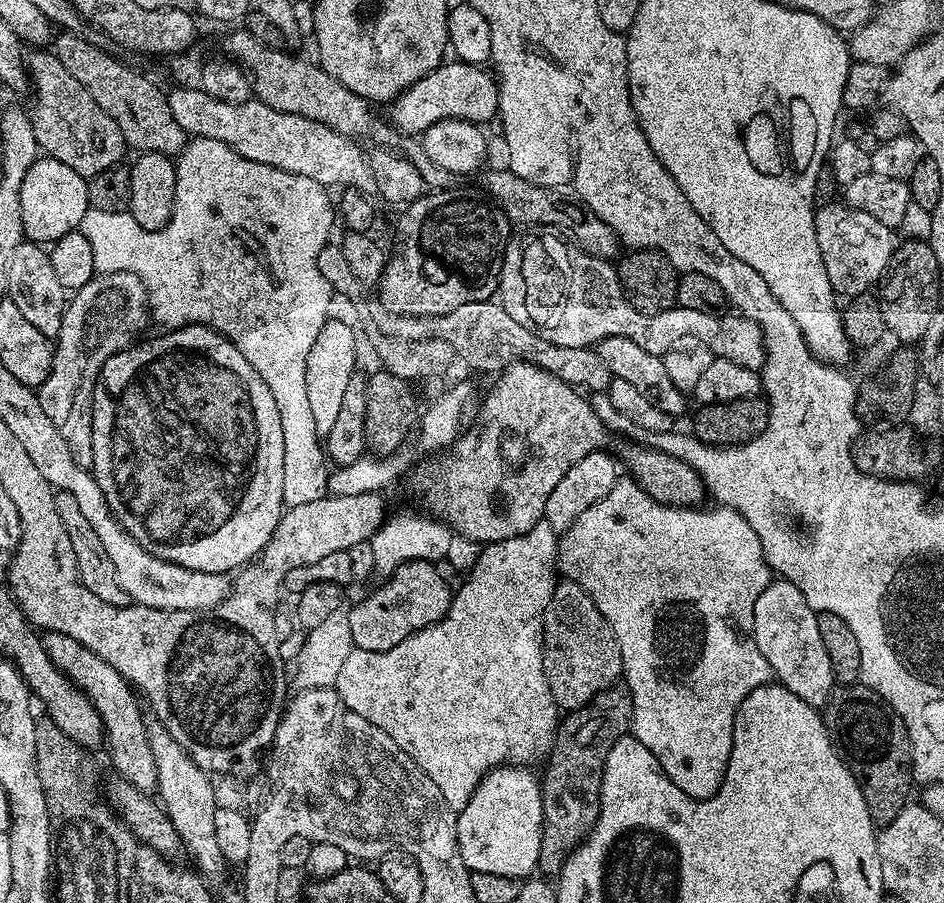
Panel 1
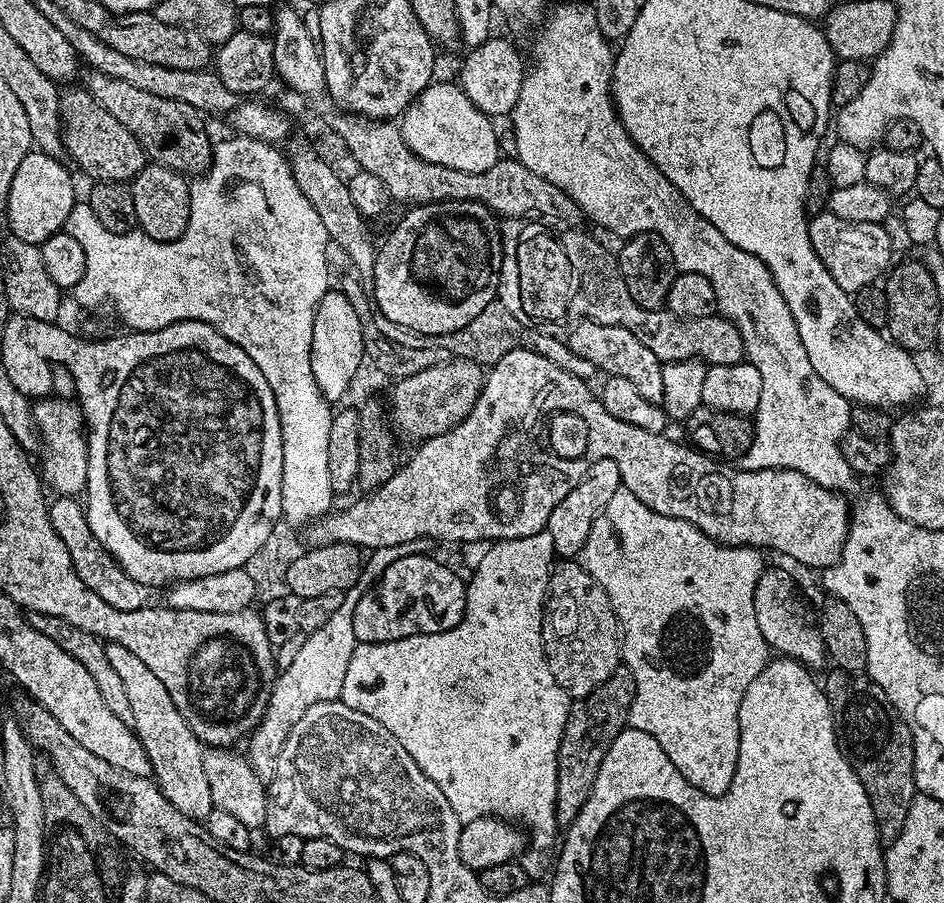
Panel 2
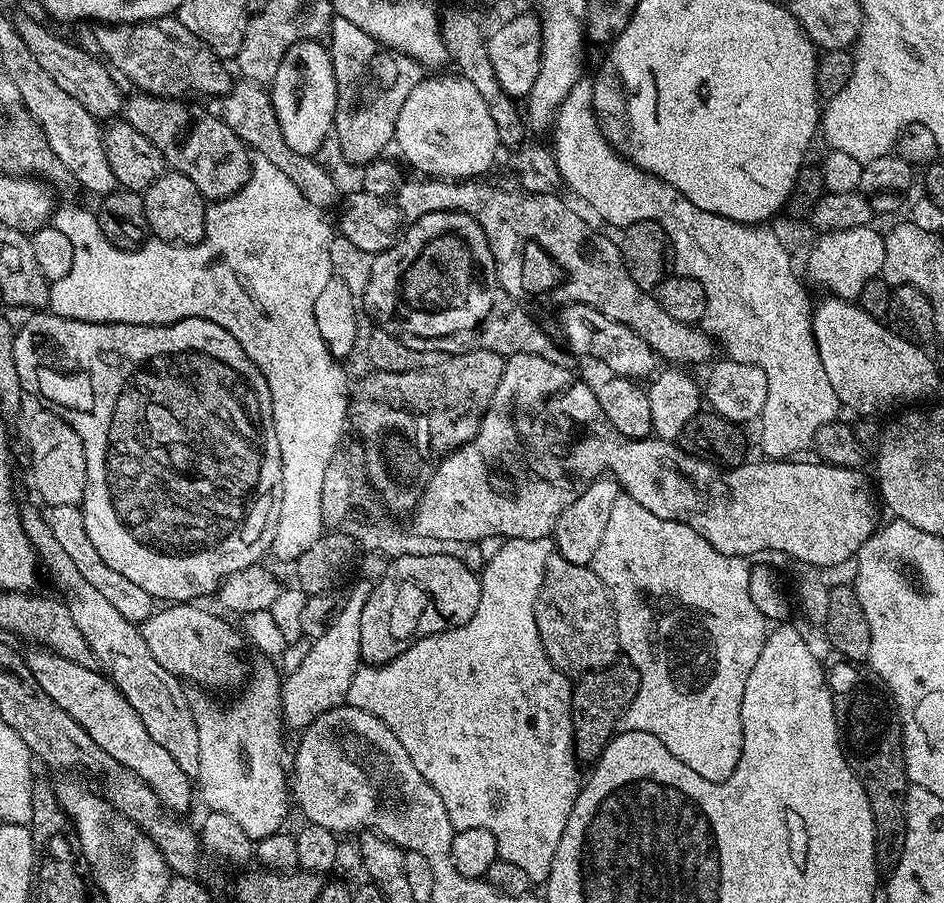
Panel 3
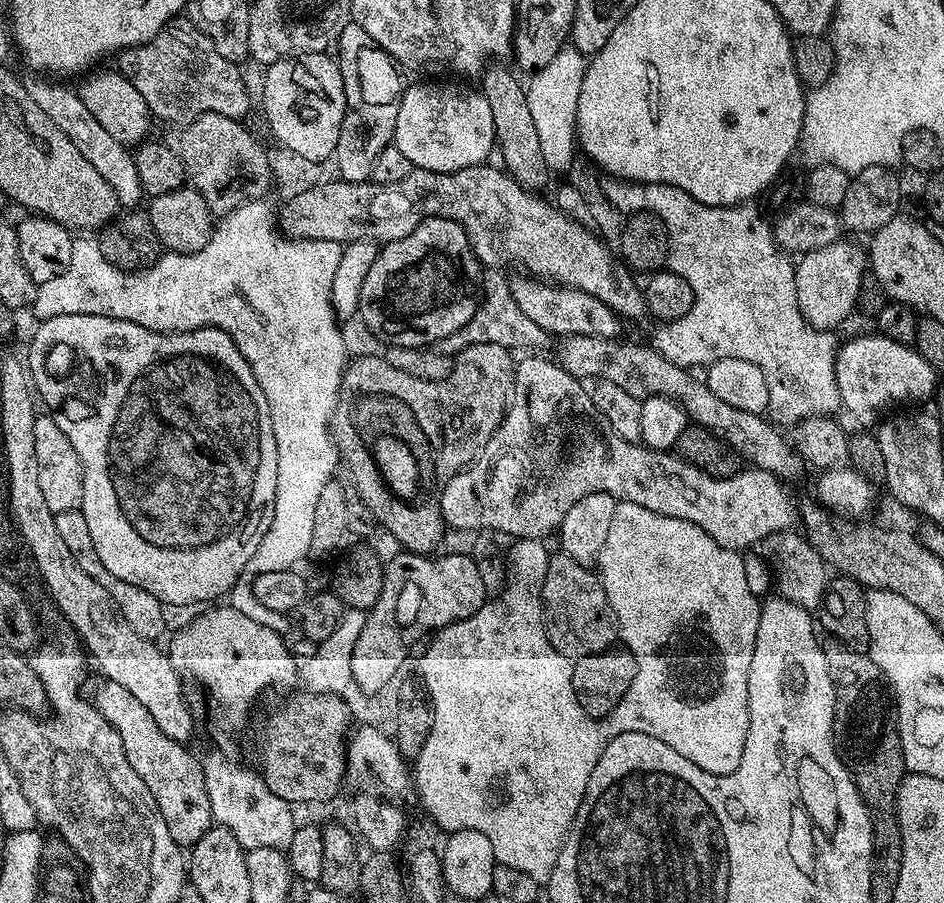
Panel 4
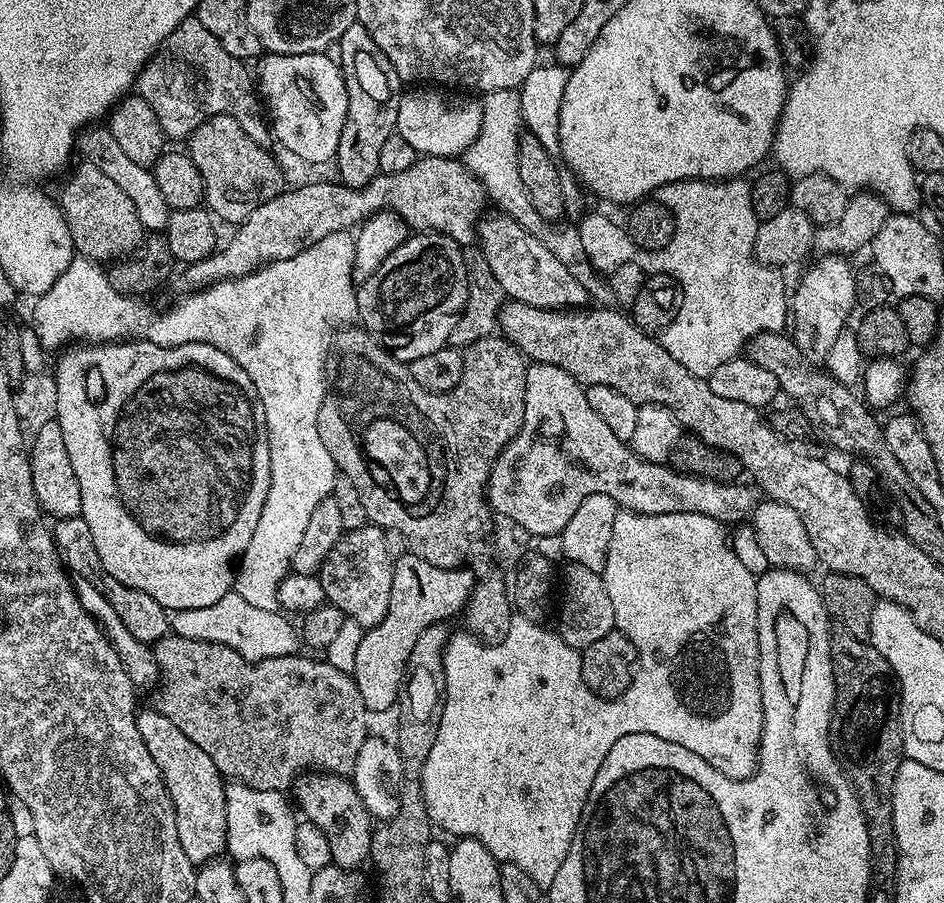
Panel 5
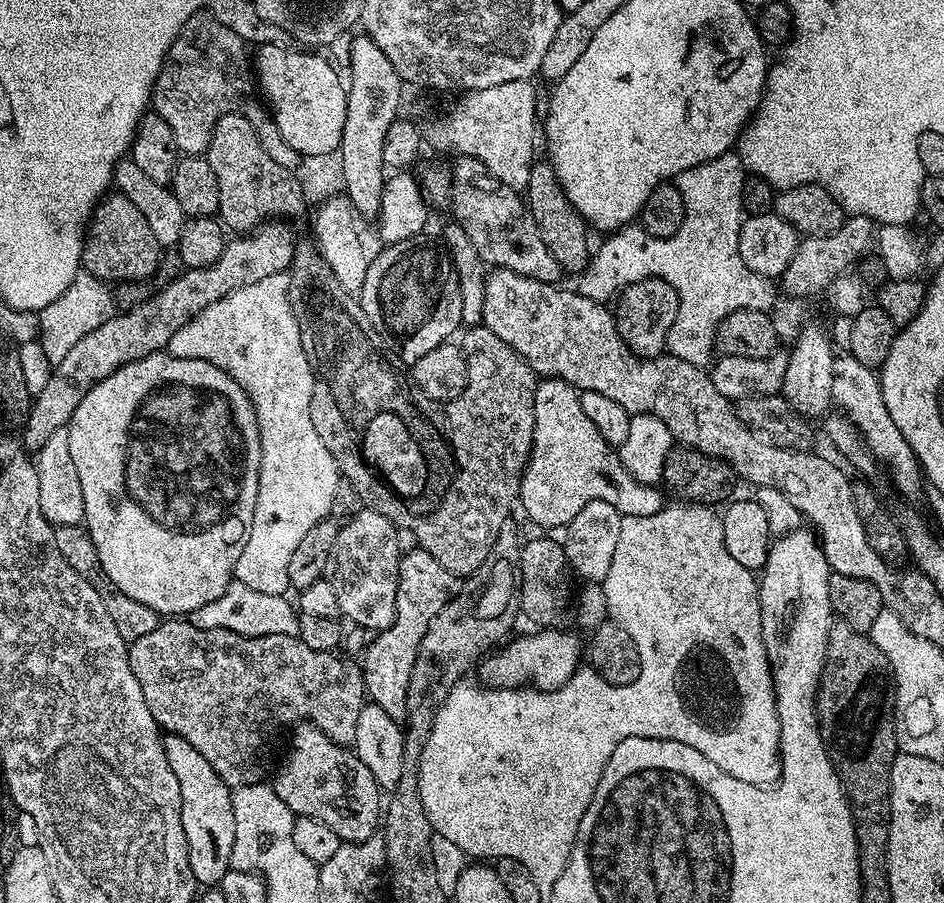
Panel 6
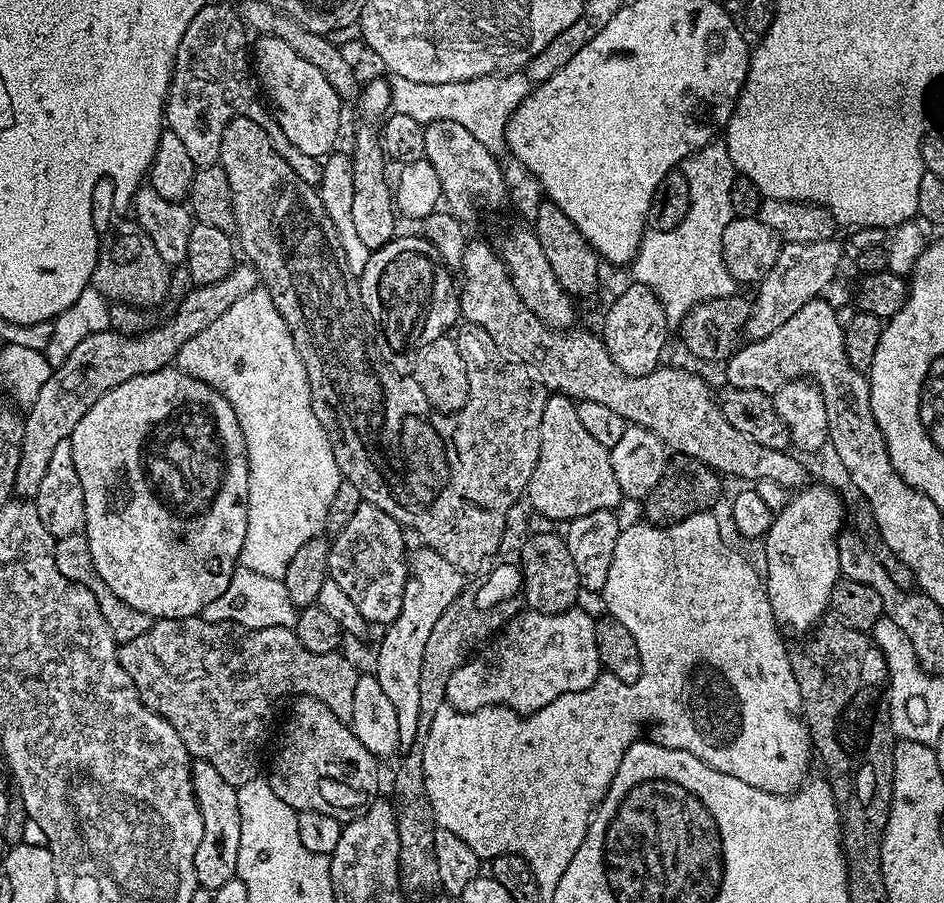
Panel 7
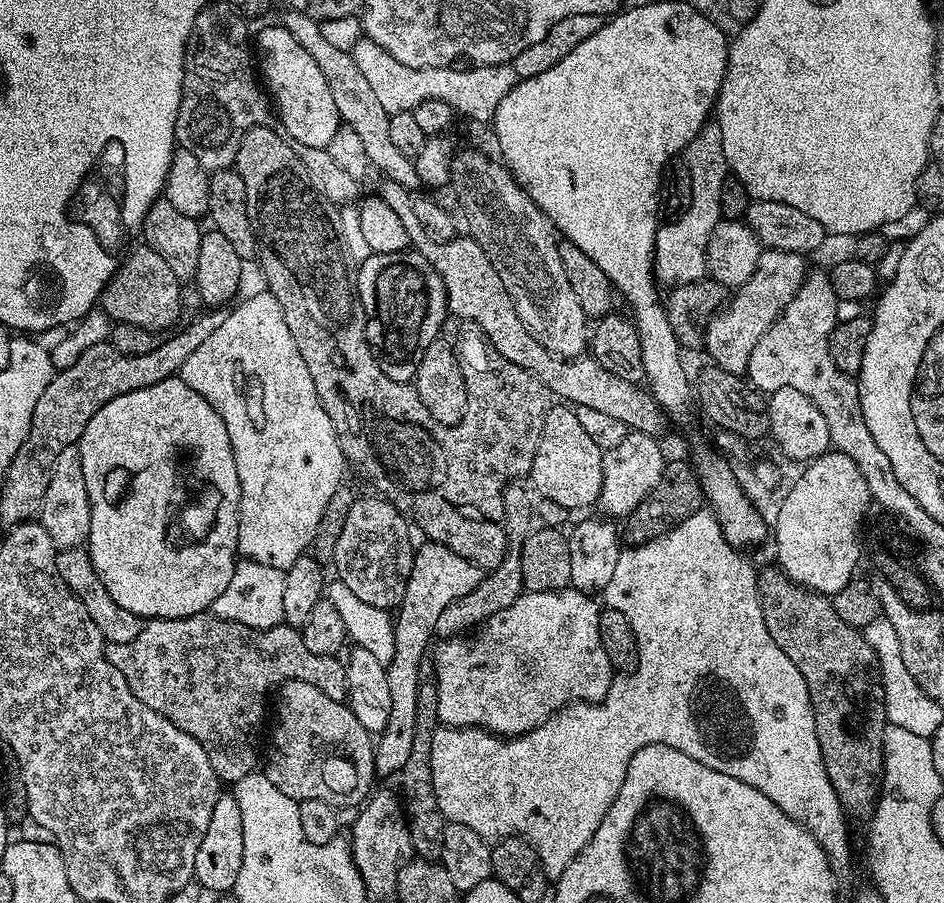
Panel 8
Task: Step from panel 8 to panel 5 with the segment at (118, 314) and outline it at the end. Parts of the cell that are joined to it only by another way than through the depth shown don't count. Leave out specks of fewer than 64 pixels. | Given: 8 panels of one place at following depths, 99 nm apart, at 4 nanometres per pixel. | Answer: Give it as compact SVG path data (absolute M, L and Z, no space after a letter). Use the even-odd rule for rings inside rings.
M80 162L74 168L67 173L68 181L61 186L60 196L58 195L73 249L87 260L97 262L115 262L139 252L146 239L146 230L142 222L138 222L138 210L134 210L134 202L130 202L126 193L116 185L114 178L102 174L98 166Z

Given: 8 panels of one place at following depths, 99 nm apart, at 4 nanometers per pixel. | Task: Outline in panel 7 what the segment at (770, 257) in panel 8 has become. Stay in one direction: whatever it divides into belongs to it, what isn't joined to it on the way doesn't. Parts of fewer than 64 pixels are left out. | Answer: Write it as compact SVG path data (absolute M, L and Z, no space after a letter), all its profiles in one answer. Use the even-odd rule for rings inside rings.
M839 239L826 242L806 242L805 244L785 243L781 247L776 264L766 274L755 289L756 296L752 300L752 313L748 319L746 336L749 341L766 338L766 334L774 334L782 322L794 318L806 302L817 299L828 288L828 283L836 276L840 268L840 259L844 252L840 249Z

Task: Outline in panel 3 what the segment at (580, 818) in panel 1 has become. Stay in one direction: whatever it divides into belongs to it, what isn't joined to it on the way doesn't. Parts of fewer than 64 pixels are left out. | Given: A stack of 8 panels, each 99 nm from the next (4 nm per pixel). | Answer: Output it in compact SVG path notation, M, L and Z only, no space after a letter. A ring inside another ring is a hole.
M617 662L596 672L583 673L575 681L572 689L572 730L574 751L581 761L599 760L602 750L617 731L624 712L638 694L639 685L640 676L627 662Z

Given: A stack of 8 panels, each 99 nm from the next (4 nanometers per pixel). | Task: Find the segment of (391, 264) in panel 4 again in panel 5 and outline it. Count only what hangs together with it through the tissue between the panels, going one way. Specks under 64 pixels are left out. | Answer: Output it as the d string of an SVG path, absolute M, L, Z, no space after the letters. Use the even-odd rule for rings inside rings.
M416 232L409 235L406 242L402 242L402 246L398 246L398 250L394 250L394 254L390 254L386 258L386 262L382 262L382 266L378 266L378 270L374 270L374 274L370 274L368 280L363 281L355 289L356 302L355 311L360 311L359 323L365 332L371 332L379 341L386 342L386 347L397 360L401 362L411 362L418 358L423 358L426 354L434 354L434 350L445 347L451 341L454 334L454 326L458 326L458 318L462 314L462 310L466 306L466 298L468 297L468 261L466 252L462 245L441 232Z

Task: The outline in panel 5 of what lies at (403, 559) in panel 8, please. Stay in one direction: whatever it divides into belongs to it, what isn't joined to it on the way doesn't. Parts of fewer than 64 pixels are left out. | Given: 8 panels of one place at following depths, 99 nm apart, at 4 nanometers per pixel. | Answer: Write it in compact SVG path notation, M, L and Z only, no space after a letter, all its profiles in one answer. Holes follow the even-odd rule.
M368 523L349 529L327 555L318 573L325 601L336 605L347 619L352 619L367 630L385 618L390 604L391 583L395 561L388 554L385 529Z

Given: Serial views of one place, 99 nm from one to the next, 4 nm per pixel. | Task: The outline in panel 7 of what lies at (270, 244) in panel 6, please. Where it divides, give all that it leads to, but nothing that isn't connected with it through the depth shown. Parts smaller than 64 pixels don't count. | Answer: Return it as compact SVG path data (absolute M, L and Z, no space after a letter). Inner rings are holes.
M240 262L230 270L230 274L226 274L226 278L222 278L222 282L193 287L191 289L193 292L185 294L184 301L177 306L176 313L165 324L157 323L148 331L139 334L105 330L92 332L90 338L82 338L82 342L78 342L74 350L70 350L66 362L62 362L62 366L53 371L50 379L42 386L42 390L38 390L38 398L34 398L34 402L27 409L22 434L22 459L18 461L15 495L20 498L36 497L38 486L42 486L42 478L46 474L46 465L50 463L50 454L54 454L54 446L71 437L74 426L82 422L82 414L86 414L86 410L90 410L90 406L94 406L94 402L98 402L102 394L114 390L114 386L122 386L122 382L130 382L130 378L138 378L138 374L150 374L154 370L169 367L175 361L178 350L182 350L184 343L194 338L194 334L202 334L202 330L206 330L206 326L210 326L210 322L217 320L220 315L226 314L226 310L234 306L234 302L238 302L242 294L250 294L259 287L261 287L260 276L255 268L247 262Z

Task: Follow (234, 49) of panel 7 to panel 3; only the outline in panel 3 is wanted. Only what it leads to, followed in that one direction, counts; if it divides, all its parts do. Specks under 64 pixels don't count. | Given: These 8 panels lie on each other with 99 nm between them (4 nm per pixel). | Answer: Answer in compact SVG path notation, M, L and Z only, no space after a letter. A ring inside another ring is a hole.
M175 15L163 16L161 20L144 20L141 24L96 24L93 29L92 36L96 39L95 47L99 55L121 77L124 75L133 84L133 89L146 92L150 96L169 98L184 98L187 97L187 92L192 96L219 98L233 87L233 73L224 69L227 68L225 61L212 53L210 46L206 46L202 38L186 30L186 26L182 26L182 22Z

